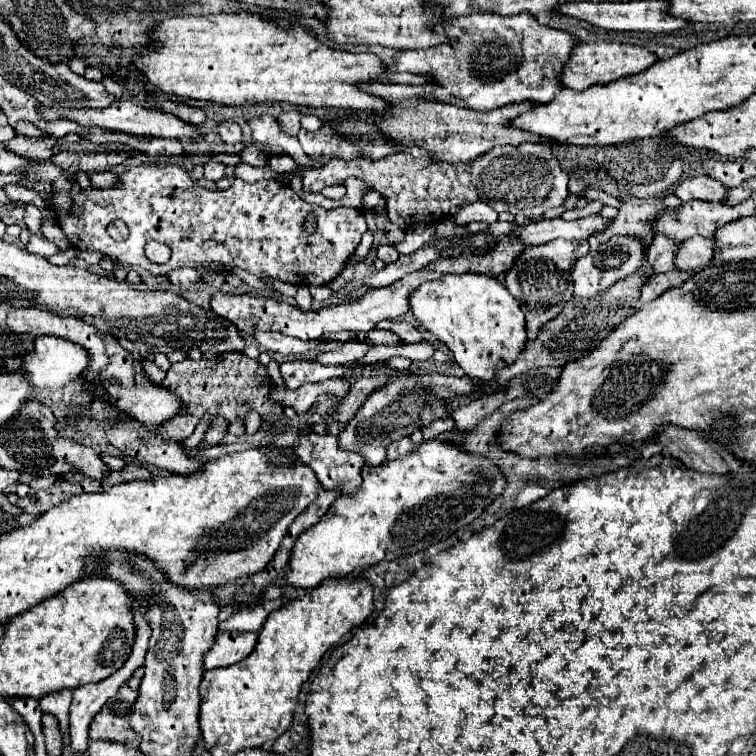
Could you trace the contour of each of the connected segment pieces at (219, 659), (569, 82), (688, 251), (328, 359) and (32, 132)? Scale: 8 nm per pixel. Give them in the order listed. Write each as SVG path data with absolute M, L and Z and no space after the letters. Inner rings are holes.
M224 632L216 638L214 646L206 654L204 670L220 668L220 666L232 666L240 660L244 660L256 646L258 634L252 632Z
M576 42L576 46L570 52L568 62L564 64L562 72L560 72L560 82L564 88L570 90L586 90L594 84L608 84L612 80L630 76L630 74L638 74L642 70L646 70L648 66L652 66L658 58L642 46L630 46L630 44L620 44L620 42Z
M702 236L684 240L680 244L680 250L674 260L676 268L678 270L696 270L696 268L708 266L714 260L714 252L716 252L714 246L716 246L714 240L706 240Z
M350 340L350 342L344 342L340 348L332 350L332 352L316 354L312 360L318 362L318 364L324 364L324 366L342 366L342 364L348 364L356 358L362 358L370 348L372 348L370 344L360 344L356 340Z
M18 122L16 126L16 134L22 134L22 136L28 136L28 138L46 138L44 132L40 132L34 124L30 122Z

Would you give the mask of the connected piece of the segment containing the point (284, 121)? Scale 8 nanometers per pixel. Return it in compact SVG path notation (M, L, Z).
M290 110L290 112L282 112L278 118L278 126L282 132L286 132L288 136L296 136L300 130L300 112Z

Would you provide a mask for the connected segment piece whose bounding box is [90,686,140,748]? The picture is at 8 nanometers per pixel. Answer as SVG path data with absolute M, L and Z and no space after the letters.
M122 686L114 700L108 700L98 716L94 716L90 724L90 740L106 740L118 744L132 744L136 748L140 744L138 736L130 728L130 716L134 710L138 692L130 686Z

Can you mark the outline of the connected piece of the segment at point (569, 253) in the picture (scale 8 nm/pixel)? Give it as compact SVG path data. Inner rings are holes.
M554 240L544 246L534 246L530 248L530 252L518 256L518 264L514 264L514 268L506 274L506 288L518 300L520 308L526 314L528 340L534 340L538 328L542 328L546 320L558 316L566 300L570 300L574 290L574 284L570 284L570 268L574 268L574 260L578 260L586 252L588 252L588 242L578 244L578 242Z

